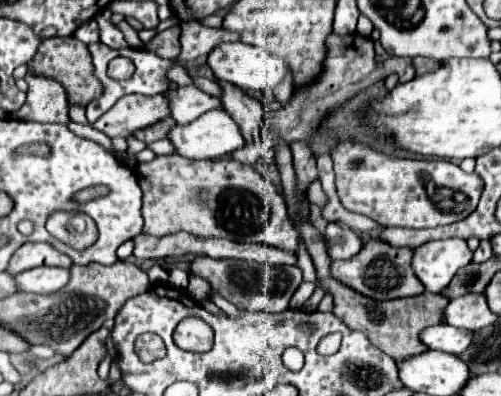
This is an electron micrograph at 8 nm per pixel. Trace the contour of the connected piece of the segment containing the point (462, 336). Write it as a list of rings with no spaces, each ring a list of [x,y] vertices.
[[[442,323],[442,325],[434,325],[434,327],[424,329],[422,341],[430,349],[460,355],[460,353],[464,353],[464,349],[470,347],[472,333],[468,329],[458,329],[458,327]]]

